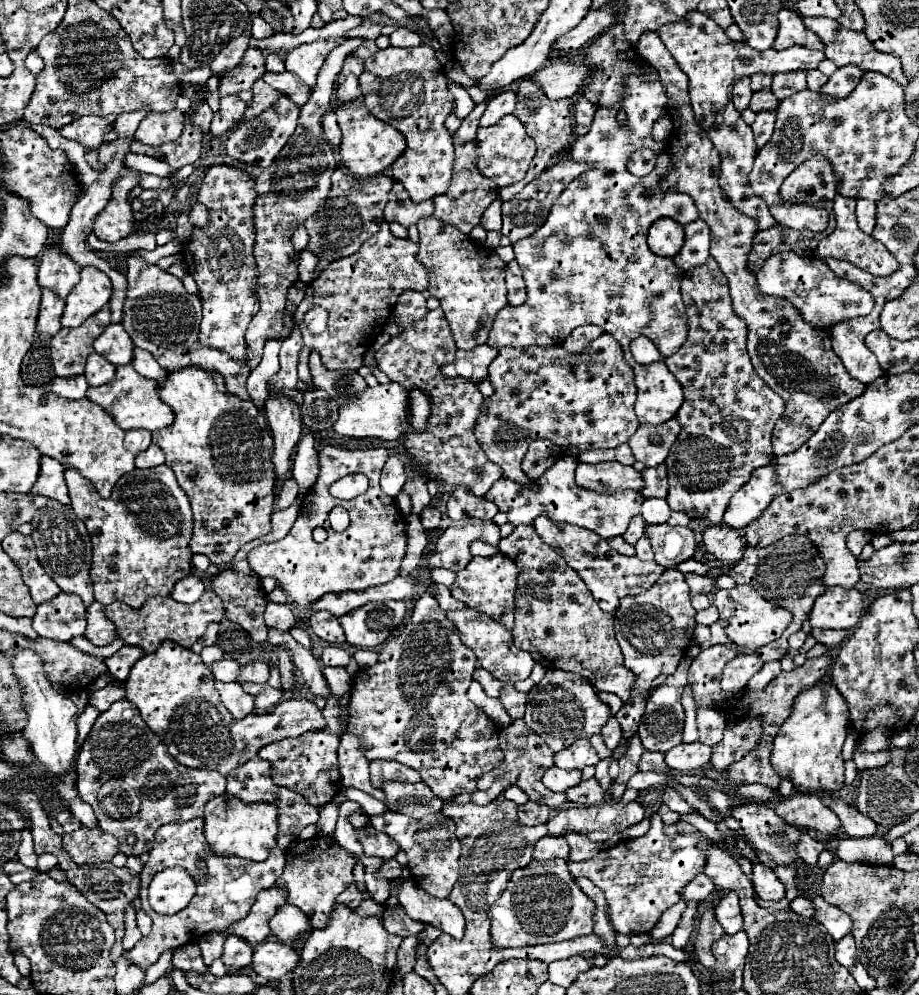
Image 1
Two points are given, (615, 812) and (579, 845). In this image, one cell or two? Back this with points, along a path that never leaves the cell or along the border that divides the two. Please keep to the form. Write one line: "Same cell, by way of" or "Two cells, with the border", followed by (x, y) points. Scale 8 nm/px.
Two cells, with the border (564, 836), (564, 833), (570, 828), (572, 831), (576, 831), (576, 833), (585, 835), (590, 841), (603, 842)

